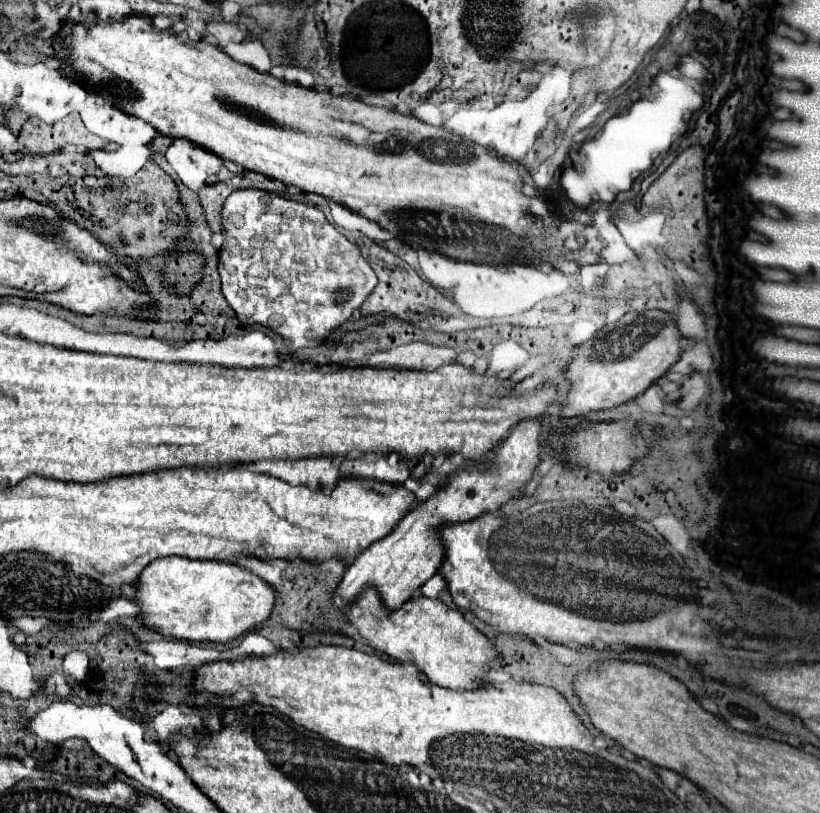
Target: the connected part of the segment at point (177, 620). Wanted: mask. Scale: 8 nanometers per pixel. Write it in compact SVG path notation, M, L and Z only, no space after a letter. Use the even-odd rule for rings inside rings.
M167 556L151 562L137 578L139 620L163 636L189 642L229 642L265 622L275 604L273 588L249 570L217 560Z

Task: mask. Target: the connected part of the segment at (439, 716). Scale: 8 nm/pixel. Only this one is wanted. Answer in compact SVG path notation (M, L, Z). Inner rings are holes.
M339 646L277 650L273 656L247 656L209 662L195 670L193 686L197 696L185 700L187 706L205 708L211 704L221 708L239 708L253 702L261 706L273 706L295 724L321 734L343 748L367 752L387 764L407 764L419 772L425 772L431 780L433 770L429 770L429 744L437 744L437 738L449 738L449 742L453 742L453 734L485 734L485 738L501 738L505 742L523 742L545 748L589 750L593 746L593 736L589 730L571 712L571 706L565 702L565 698L553 688L515 682L511 678L507 682L485 682L485 686L477 690L447 690L431 684L413 664L393 664L373 654Z

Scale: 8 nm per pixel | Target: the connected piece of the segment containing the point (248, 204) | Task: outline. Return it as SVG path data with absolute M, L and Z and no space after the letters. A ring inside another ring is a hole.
M241 188L241 190L235 190L233 194L227 196L223 210L221 210L221 226L223 226L223 246L221 246L221 252L219 252L219 274L221 274L221 290L223 290L225 300L235 310L241 324L249 324L249 326L261 324L261 326L273 330L275 334L279 334L287 342L287 354L297 352L299 348L313 348L313 346L323 344L335 328L345 324L353 316L353 312L361 308L361 304L367 300L367 296L373 292L373 288L377 284L377 276L371 270L371 266L367 264L367 260L361 256L359 248L355 244L351 244L341 232L337 232L327 222L325 214L321 210L317 210L315 206L295 202L295 200L287 200L285 196L273 194L273 192L267 192L267 190Z

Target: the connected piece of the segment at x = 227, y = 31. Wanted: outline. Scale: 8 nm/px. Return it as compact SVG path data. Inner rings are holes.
M225 20L207 22L207 32L217 38L219 46L225 46L229 42L243 42L247 38L247 34L235 22L225 22Z

